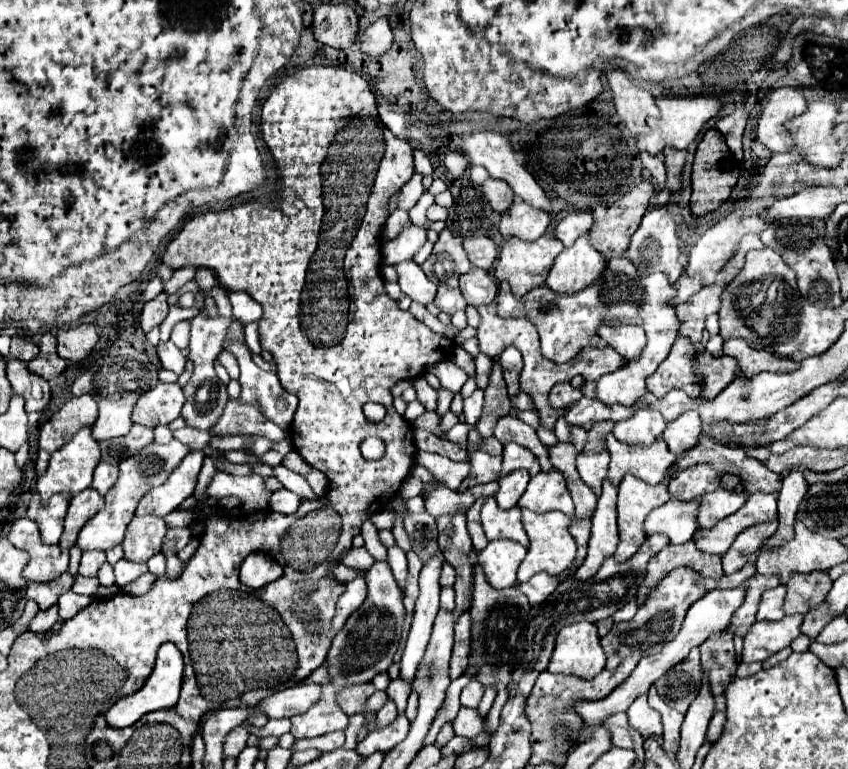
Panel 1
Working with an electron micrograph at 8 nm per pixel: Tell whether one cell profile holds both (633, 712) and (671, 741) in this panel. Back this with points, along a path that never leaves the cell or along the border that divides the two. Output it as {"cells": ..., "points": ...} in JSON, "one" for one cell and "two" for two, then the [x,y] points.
{"cells":"two","points":[[646,695],[649,704],[661,715],[661,720],[663,723],[663,736],[661,737]]}

